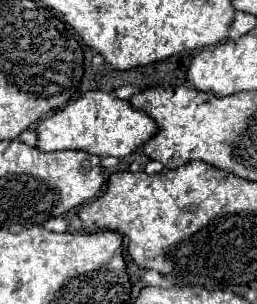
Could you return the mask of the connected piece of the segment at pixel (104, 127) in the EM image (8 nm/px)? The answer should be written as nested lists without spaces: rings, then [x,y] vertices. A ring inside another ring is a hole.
[[[87,91],[79,99],[67,103],[63,109],[57,109],[53,115],[47,115],[39,121],[37,127],[37,149],[57,151],[57,149],[77,149],[97,157],[113,155],[125,157],[143,145],[157,125],[143,111],[133,109],[127,101],[121,101],[105,91]]]

